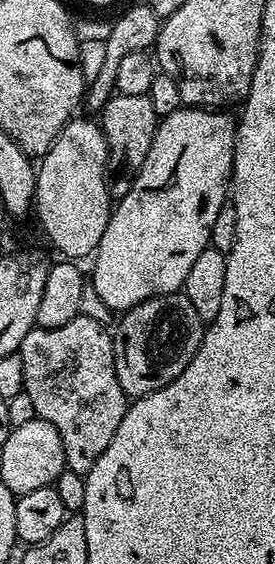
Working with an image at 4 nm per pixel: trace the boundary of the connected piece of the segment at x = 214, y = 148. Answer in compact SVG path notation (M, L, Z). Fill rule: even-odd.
M182 106L158 119L151 150L127 194L110 211L107 230L91 260L91 285L114 313L126 312L152 296L182 291L195 258L210 247L211 226L227 202L233 179L238 121L227 113L208 106Z

